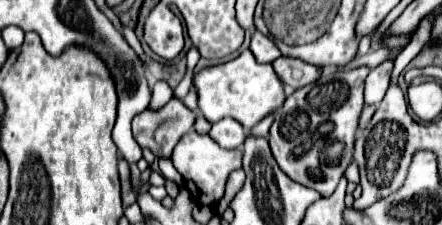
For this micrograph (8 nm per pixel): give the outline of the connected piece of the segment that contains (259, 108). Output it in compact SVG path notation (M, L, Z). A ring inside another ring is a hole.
M243 50L235 60L225 64L207 66L193 76L193 86L197 90L199 110L209 122L217 122L225 116L237 120L245 130L253 128L269 112L275 112L285 102L285 92L281 80L273 72L271 64L259 64L249 50Z

